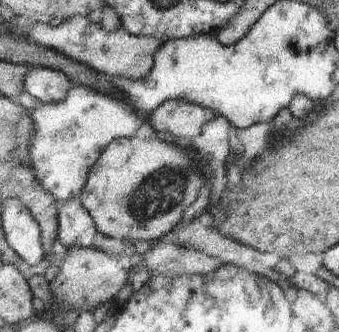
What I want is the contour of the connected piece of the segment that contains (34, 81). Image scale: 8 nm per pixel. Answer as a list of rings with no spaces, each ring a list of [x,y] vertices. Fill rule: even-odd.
[[[33,68],[24,84],[24,89],[42,103],[64,101],[73,87],[71,79],[50,68]]]

